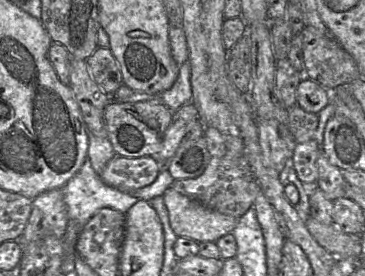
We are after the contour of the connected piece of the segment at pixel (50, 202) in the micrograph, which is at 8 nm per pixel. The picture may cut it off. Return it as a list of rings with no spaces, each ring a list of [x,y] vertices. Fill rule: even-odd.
[[[62,188],[49,190],[38,195],[37,197],[33,199],[33,207],[32,207],[32,211],[29,217],[28,223],[26,225],[26,228],[23,234],[18,239],[20,245],[22,246],[22,252],[23,252],[23,247],[25,247],[26,245],[30,243],[36,242],[46,236],[56,236],[58,238],[62,238],[62,236],[64,235],[66,231],[68,222],[69,222],[69,217],[67,213],[67,207],[63,198]]]

